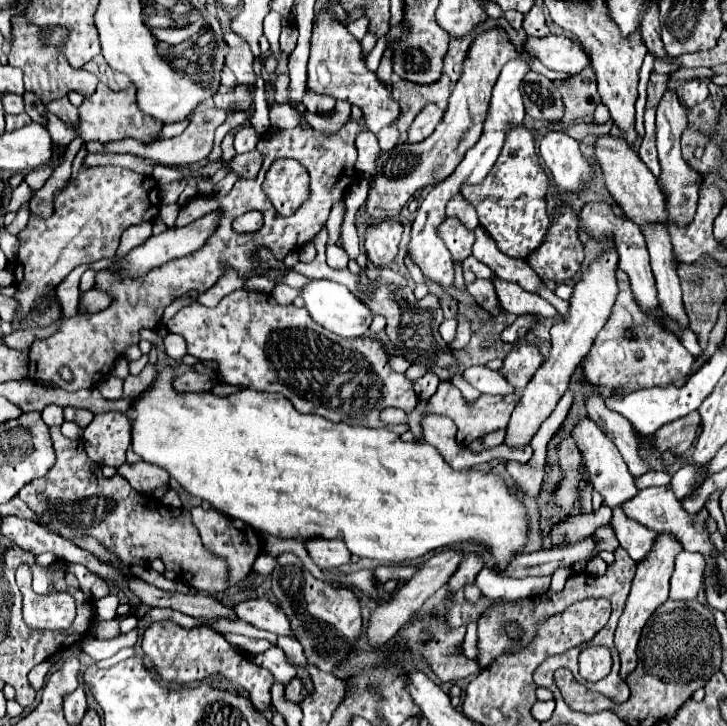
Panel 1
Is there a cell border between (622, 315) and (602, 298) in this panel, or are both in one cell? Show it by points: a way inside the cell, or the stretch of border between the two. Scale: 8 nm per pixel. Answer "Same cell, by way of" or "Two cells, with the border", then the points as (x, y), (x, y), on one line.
Two cells, with the border (582, 366), (582, 362), (586, 360), (597, 335), (610, 319), (612, 308), (616, 298), (618, 298), (617, 274), (620, 268)

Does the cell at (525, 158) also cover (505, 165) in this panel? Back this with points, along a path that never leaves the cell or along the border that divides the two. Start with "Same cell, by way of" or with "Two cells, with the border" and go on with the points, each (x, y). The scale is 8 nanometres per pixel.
Same cell, by way of (518, 165)

